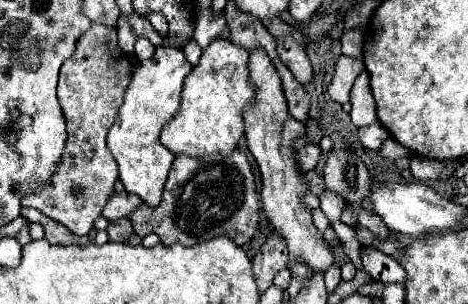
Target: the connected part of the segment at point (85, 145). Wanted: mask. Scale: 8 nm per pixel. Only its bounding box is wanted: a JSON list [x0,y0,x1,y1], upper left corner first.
[22,24,140,236]

